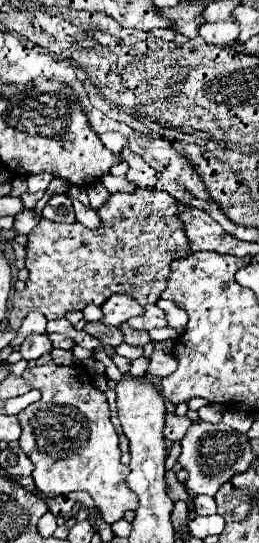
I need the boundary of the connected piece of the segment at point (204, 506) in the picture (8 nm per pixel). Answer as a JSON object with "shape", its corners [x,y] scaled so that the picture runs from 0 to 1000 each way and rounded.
{"shape":[[[761,912],[753,915],[753,937],[761,937],[761,948],[815,948],[815,945],[838,943],[834,923],[799,912]]]}

